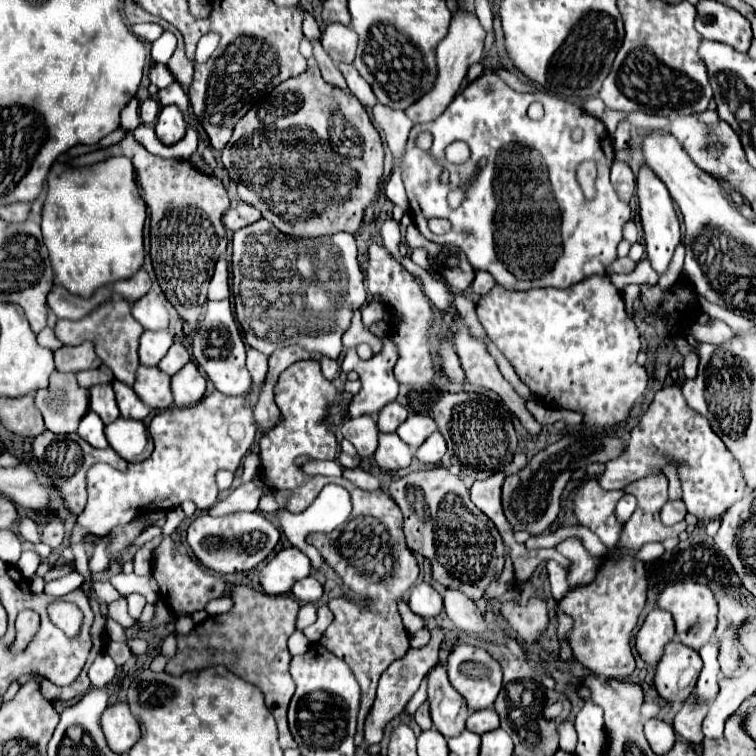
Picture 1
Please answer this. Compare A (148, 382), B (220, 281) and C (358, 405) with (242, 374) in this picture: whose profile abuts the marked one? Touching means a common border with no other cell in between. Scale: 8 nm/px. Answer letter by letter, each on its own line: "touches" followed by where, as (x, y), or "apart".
A: apart
B: touches (219, 300)
C: apart

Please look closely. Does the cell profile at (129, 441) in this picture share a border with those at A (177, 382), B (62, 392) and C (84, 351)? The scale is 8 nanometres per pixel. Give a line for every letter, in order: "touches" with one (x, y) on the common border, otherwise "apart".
A: apart
B: apart
C: apart

